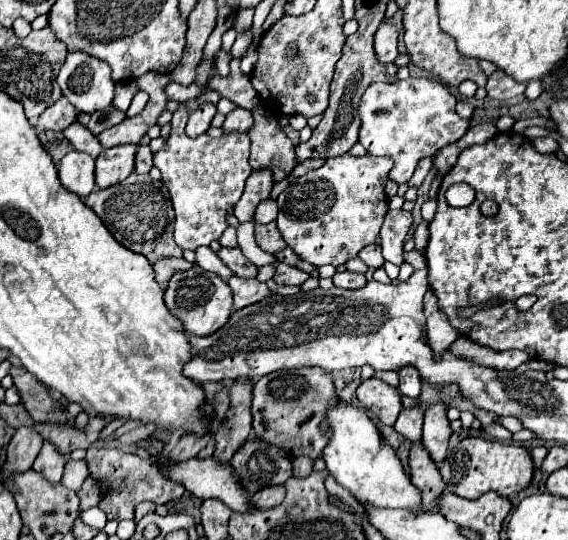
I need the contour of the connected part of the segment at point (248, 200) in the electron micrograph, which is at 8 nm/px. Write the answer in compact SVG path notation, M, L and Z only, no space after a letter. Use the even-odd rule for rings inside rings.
M264 169L264 173L254 171L246 181L246 189L244 189L240 201L234 207L236 219L240 223L252 221L252 215L254 215L258 203L270 197L270 189L272 189L272 173L270 173L270 169Z

